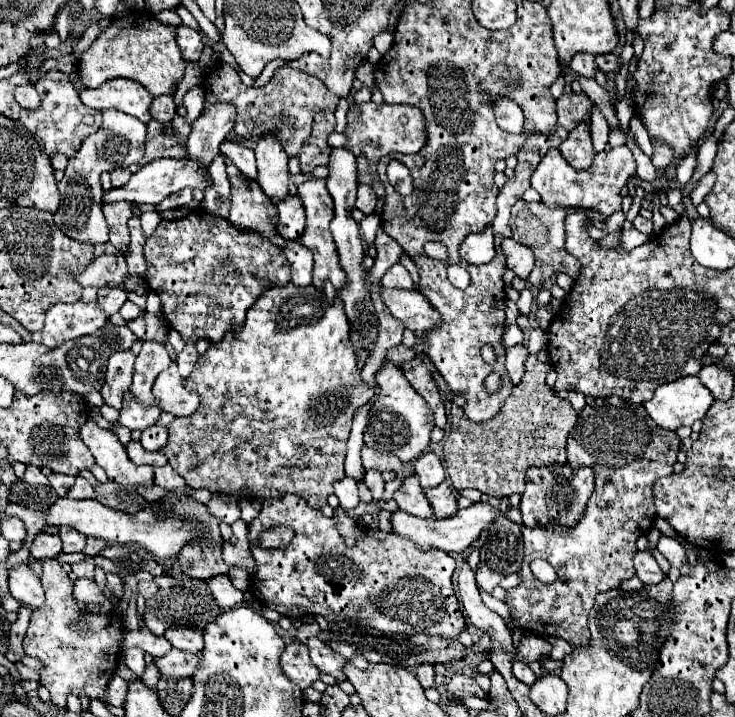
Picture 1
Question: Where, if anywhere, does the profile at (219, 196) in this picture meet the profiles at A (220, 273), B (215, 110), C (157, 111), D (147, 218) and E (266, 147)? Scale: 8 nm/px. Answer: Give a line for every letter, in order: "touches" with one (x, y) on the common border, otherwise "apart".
A: touches (213, 214)
B: touches (213, 158)
C: apart
D: apart
E: apart

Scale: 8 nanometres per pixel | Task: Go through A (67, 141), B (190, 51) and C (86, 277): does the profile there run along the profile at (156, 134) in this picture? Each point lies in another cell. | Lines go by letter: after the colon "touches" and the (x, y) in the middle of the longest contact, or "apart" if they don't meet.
A: apart
B: apart
C: apart

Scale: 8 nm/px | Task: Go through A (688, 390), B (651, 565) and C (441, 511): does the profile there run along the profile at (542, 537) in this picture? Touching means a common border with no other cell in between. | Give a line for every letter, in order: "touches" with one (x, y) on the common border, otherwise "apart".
A: touches (654, 421)
B: touches (633, 562)
C: apart

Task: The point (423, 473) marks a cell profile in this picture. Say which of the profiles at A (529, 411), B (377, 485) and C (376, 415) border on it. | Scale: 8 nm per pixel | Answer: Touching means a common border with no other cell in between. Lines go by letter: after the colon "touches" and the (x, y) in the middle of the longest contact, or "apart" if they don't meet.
A: touches (444, 468)
B: apart
C: touches (418, 456)

